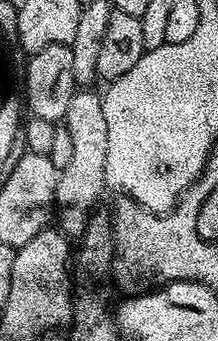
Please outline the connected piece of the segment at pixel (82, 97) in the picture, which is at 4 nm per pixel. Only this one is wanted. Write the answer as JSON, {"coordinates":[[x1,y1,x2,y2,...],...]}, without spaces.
{"coordinates":[[92,90,76,91,62,121,62,127,70,130,74,154,70,163,59,169,54,216,57,221,60,219,60,231,69,238,79,238,83,234,86,222,97,211,100,195,106,192,106,114,102,114,101,93,88,91]]}

